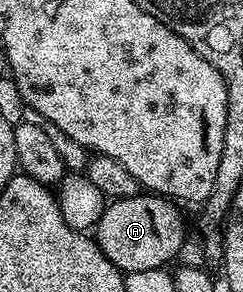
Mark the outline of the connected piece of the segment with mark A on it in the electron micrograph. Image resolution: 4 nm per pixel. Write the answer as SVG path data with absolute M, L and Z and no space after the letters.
M137 194L122 199L111 199L105 205L103 216L96 227L96 239L100 250L123 274L127 272L139 272L140 270L165 269L169 260L178 256L182 243L186 240L186 220L175 201L157 194Z

